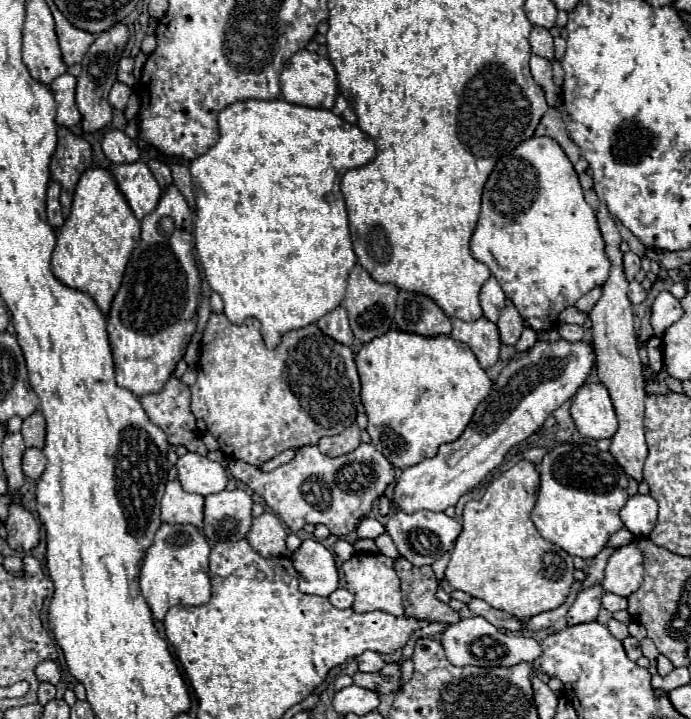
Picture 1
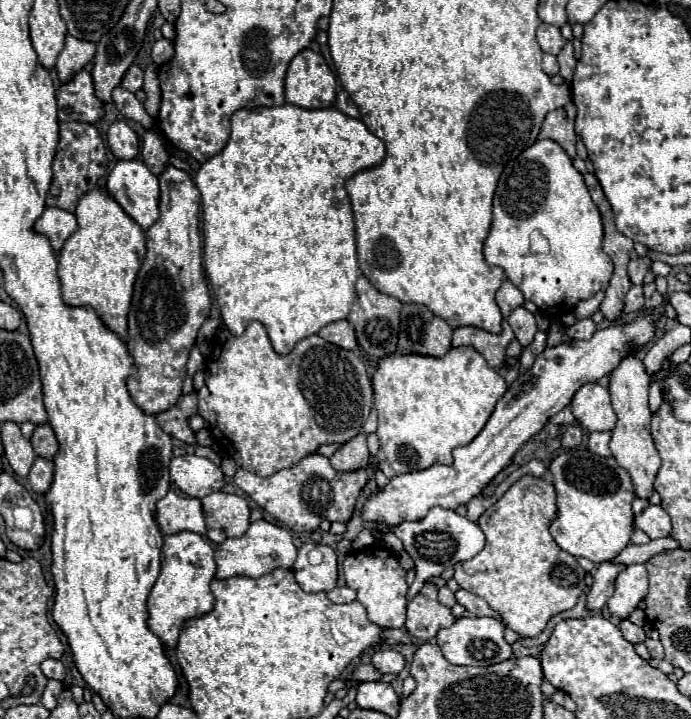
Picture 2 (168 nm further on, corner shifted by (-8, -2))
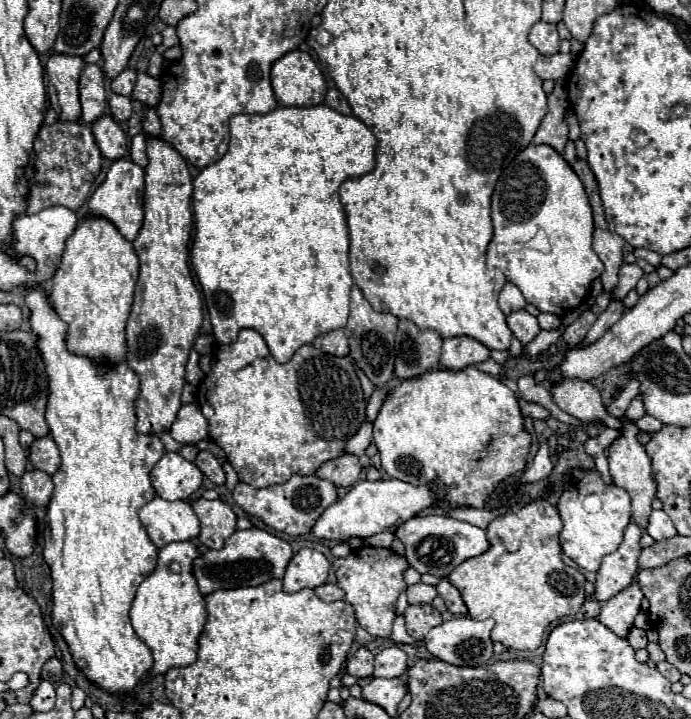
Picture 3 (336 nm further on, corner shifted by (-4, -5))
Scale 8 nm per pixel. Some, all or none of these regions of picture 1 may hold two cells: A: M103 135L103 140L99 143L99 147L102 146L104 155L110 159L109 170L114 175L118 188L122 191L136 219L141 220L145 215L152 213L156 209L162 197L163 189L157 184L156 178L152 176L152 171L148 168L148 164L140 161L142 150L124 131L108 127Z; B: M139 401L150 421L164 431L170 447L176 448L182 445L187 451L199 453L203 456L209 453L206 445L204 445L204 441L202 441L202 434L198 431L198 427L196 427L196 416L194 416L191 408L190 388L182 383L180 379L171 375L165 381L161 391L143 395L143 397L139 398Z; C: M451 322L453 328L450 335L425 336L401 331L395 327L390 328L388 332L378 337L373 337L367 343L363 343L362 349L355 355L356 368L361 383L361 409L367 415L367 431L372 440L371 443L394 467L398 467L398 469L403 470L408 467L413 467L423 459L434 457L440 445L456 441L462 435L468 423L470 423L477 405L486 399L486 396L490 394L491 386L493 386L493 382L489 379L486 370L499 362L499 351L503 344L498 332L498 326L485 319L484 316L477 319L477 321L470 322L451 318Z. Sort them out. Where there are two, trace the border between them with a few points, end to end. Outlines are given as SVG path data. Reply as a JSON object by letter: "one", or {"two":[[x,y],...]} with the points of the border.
{"A":{"two":[[139,160],[124,163],[110,165]]},"B":"one","C":{"two":[[449,336],[463,342],[485,370]]}}

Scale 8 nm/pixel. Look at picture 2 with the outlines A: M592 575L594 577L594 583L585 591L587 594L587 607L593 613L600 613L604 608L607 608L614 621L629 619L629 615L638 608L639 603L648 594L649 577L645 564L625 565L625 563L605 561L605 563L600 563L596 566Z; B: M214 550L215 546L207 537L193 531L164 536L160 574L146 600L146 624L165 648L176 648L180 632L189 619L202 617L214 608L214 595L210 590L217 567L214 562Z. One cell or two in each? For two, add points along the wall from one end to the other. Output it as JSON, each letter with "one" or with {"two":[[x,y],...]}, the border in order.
{"A":{"two":[[627,565],[615,577],[614,590],[607,599],[605,607]]},"B":"one"}

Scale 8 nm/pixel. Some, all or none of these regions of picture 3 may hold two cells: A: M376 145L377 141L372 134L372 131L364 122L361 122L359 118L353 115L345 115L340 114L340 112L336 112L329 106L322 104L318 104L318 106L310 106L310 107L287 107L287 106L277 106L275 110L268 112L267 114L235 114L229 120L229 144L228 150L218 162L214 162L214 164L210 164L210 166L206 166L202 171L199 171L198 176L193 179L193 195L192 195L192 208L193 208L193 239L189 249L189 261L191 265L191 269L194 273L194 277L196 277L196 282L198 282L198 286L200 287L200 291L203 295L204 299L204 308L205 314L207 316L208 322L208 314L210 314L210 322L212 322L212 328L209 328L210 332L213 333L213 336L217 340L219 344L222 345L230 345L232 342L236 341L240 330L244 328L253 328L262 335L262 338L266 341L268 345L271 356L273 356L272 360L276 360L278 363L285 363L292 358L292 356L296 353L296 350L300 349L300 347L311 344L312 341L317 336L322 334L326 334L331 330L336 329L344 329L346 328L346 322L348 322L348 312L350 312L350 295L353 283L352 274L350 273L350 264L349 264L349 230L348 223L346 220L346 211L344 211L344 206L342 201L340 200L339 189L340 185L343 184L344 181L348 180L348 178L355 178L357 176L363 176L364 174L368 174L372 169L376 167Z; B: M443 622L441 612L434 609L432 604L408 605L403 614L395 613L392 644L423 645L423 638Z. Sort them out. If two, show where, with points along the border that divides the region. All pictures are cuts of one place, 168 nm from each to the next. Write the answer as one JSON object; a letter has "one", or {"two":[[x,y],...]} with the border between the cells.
{"A":"one","B":{"two":[[403,614],[402,617],[407,633],[416,640],[422,641]]}}

